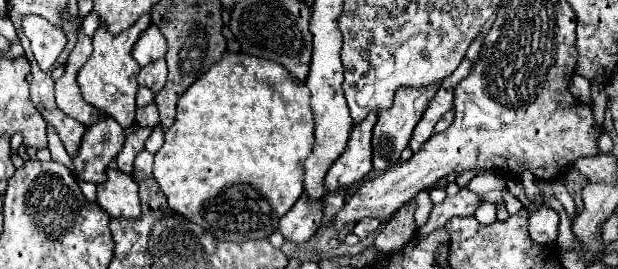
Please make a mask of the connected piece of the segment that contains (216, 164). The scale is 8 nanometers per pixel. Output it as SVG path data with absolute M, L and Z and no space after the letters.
M225 52L225 56L217 64L213 64L213 68L209 68L209 72L205 72L201 78L197 78L187 88L187 92L179 98L175 122L165 132L165 142L159 148L159 152L155 154L153 178L161 186L163 194L167 196L169 206L175 212L179 212L187 220L203 226L215 238L219 238L219 240L233 240L233 242L259 240L259 238L269 238L269 234L273 234L277 230L277 224L279 224L281 216L287 214L287 210L303 194L301 160L305 160L305 156L309 156L311 148L313 148L313 114L311 114L311 106L309 106L309 88L307 88L307 84L299 82L299 80L293 80L293 76L289 72L285 72L285 68L281 68L281 64L275 64L271 60L247 56L247 54L241 54L241 52L239 54Z

